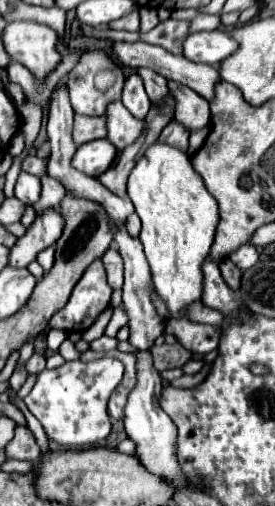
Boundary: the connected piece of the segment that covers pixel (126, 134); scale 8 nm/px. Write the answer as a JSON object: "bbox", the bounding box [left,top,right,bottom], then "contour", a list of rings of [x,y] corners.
{"bbox":[106,99,144,151],"contour":[[[116,99],[116,101],[108,103],[106,127],[108,127],[108,139],[116,145],[118,151],[122,151],[130,143],[134,143],[134,139],[138,139],[138,135],[142,133],[144,121],[134,119],[130,115],[130,111],[126,111],[122,101]]]}

